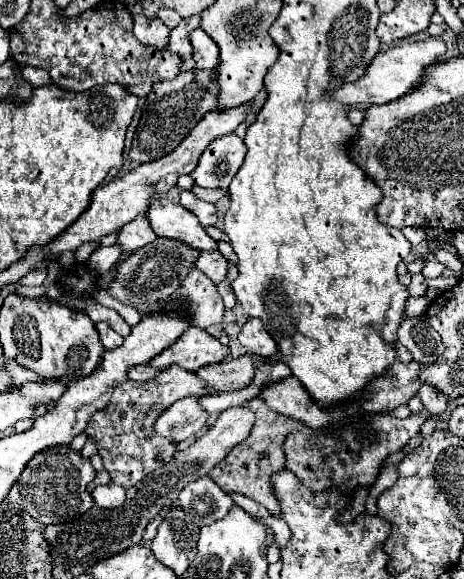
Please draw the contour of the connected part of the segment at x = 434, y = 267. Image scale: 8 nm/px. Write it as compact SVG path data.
M428 252L428 254L426 254L426 266L422 268L422 274L424 274L426 278L438 278L438 276L442 276L444 270L446 270L446 266L440 264L438 260L434 260L432 254Z

